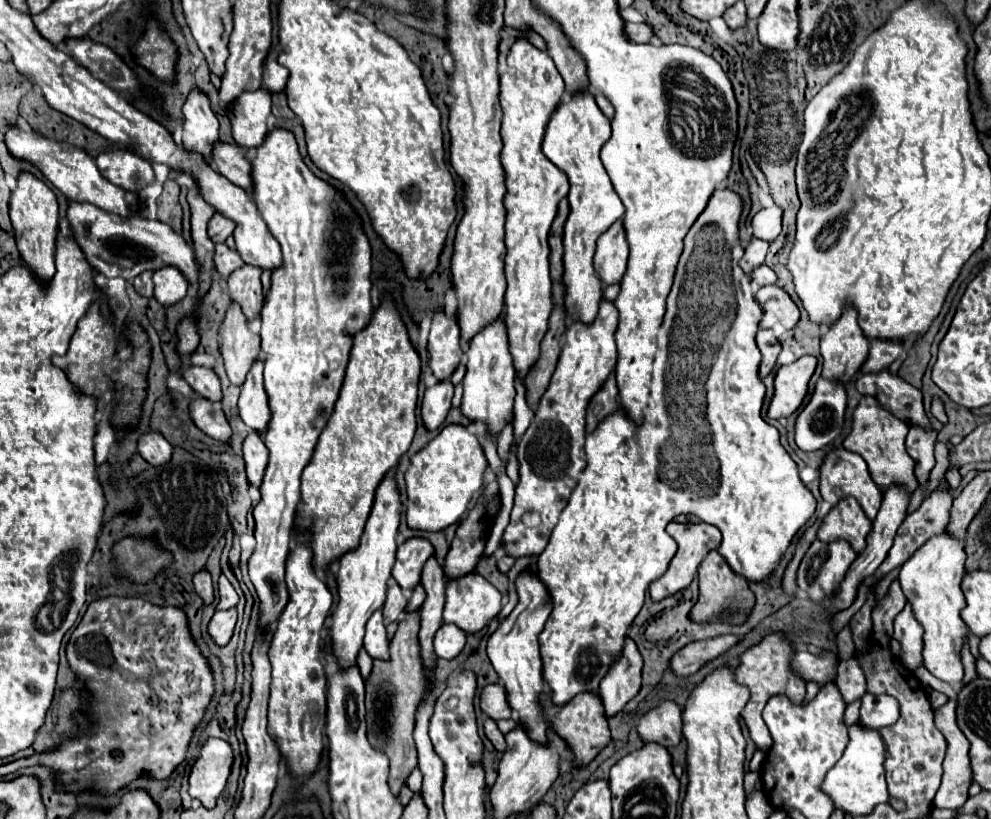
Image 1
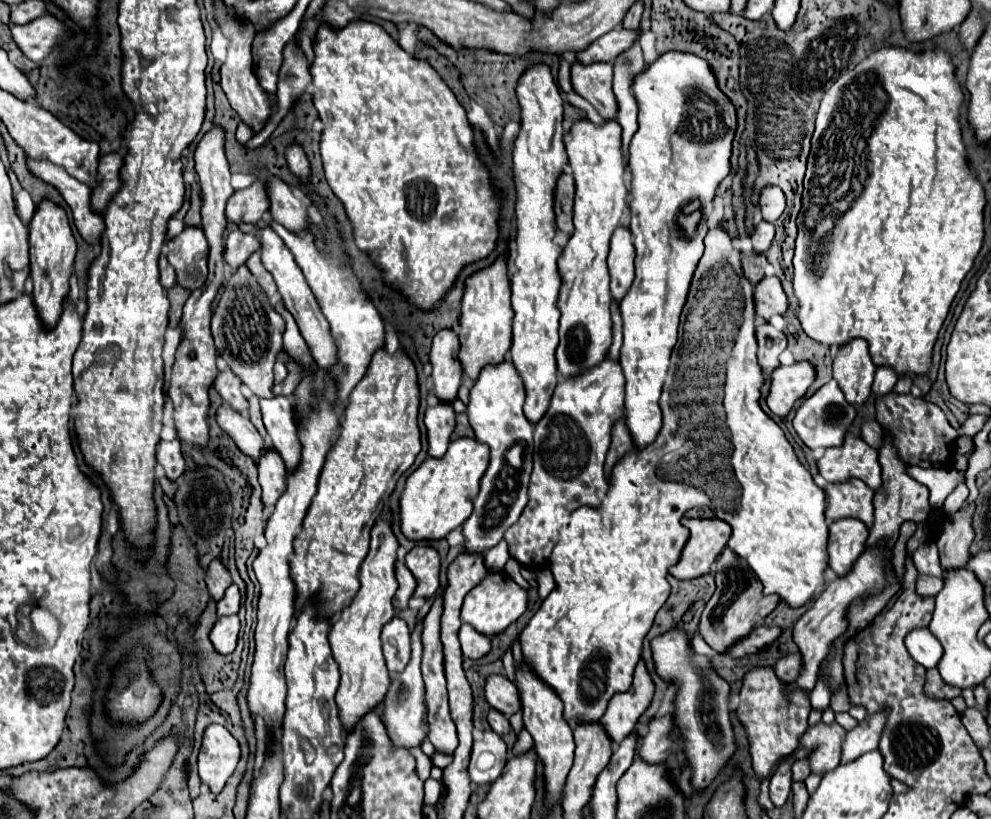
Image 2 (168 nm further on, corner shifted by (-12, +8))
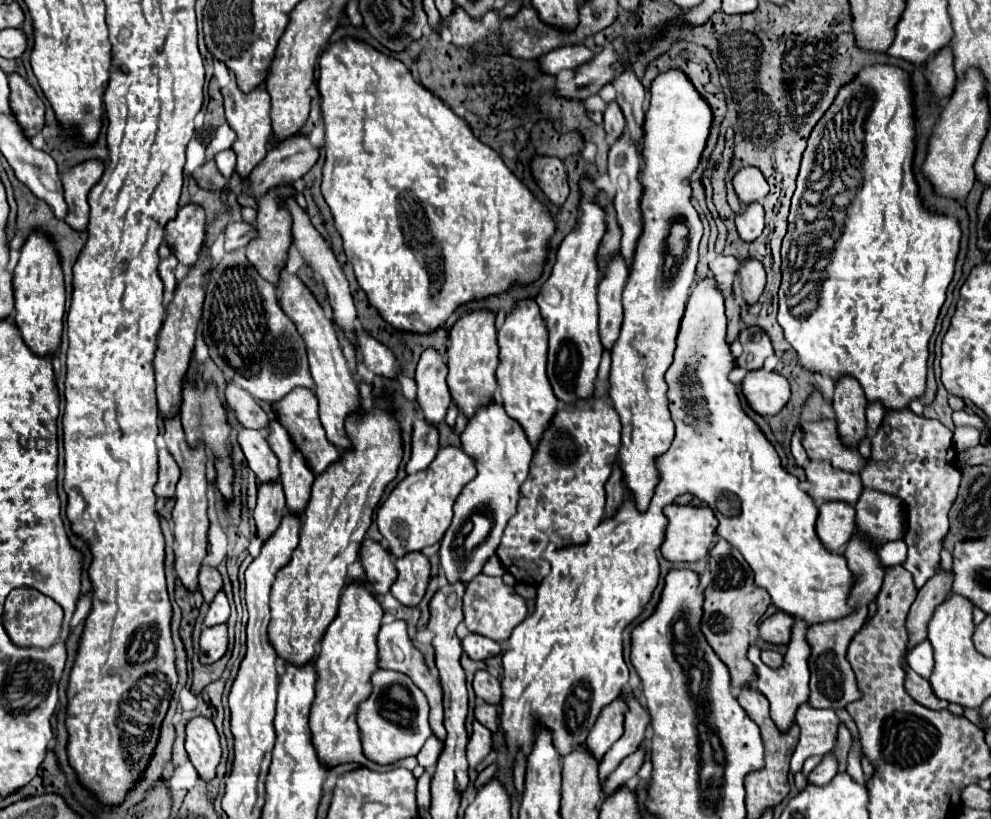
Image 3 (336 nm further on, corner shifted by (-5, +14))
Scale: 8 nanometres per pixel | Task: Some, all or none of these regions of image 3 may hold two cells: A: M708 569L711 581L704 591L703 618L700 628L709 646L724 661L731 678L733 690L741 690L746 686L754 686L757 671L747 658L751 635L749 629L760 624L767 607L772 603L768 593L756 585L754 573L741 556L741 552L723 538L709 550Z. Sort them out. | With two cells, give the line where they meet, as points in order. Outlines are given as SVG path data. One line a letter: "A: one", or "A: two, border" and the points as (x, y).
A: one

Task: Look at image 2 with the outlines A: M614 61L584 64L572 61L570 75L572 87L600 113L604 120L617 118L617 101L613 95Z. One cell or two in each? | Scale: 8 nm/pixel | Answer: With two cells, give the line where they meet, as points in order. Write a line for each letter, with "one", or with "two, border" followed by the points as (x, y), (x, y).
A: one

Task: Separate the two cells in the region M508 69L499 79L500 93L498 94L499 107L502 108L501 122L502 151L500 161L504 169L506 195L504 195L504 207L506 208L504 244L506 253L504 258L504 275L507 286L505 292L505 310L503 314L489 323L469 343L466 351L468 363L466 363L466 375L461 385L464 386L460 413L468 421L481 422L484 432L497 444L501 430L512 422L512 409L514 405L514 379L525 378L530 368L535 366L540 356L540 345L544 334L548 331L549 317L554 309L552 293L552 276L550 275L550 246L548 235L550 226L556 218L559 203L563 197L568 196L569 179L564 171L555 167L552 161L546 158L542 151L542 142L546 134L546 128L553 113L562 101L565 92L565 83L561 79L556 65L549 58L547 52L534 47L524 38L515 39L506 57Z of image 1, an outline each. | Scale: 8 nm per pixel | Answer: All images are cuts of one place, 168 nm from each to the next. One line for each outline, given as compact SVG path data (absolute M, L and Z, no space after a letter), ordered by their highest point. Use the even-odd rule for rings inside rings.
M524 37L515 39L507 54L506 63L508 63L508 69L499 79L500 93L498 94L499 107L503 111L501 122L503 146L500 152L500 161L502 169L504 169L506 185L506 195L504 195L503 201L506 208L504 236L506 253L503 269L507 286L505 310L502 315L516 376L520 377L520 381L525 382L530 368L535 366L537 359L539 359L541 341L548 331L549 317L555 305L552 293L553 281L550 275L548 235L550 226L556 218L559 203L563 197L568 196L569 179L564 171L555 167L552 161L546 158L542 151L542 142L548 122L562 101L565 83L547 52L537 49Z
M501 315L494 322L489 323L469 343L466 351L468 363L466 363L466 375L461 385L464 386L460 413L468 421L481 422L484 432L497 444L501 430L512 422L512 409L514 405L514 379L516 371L512 354L509 351L508 337L504 317Z

